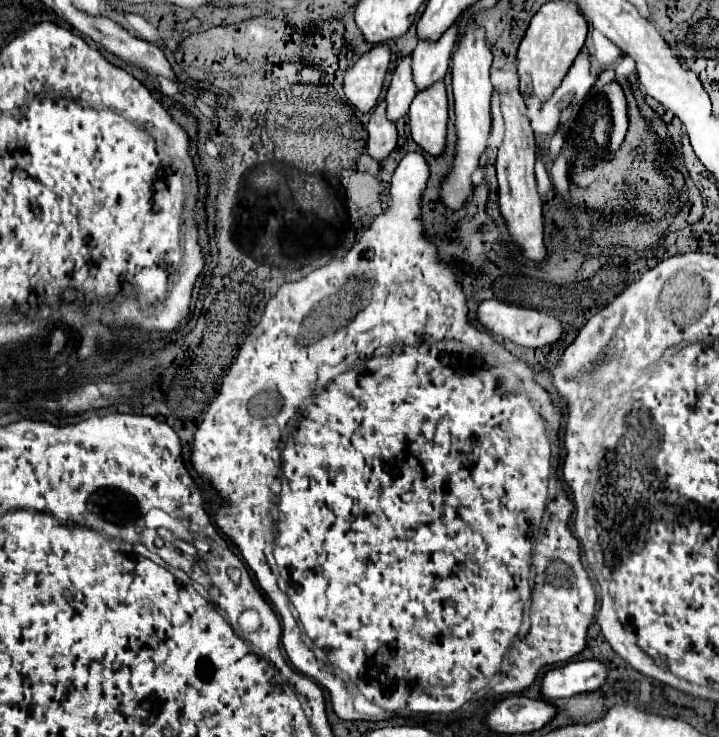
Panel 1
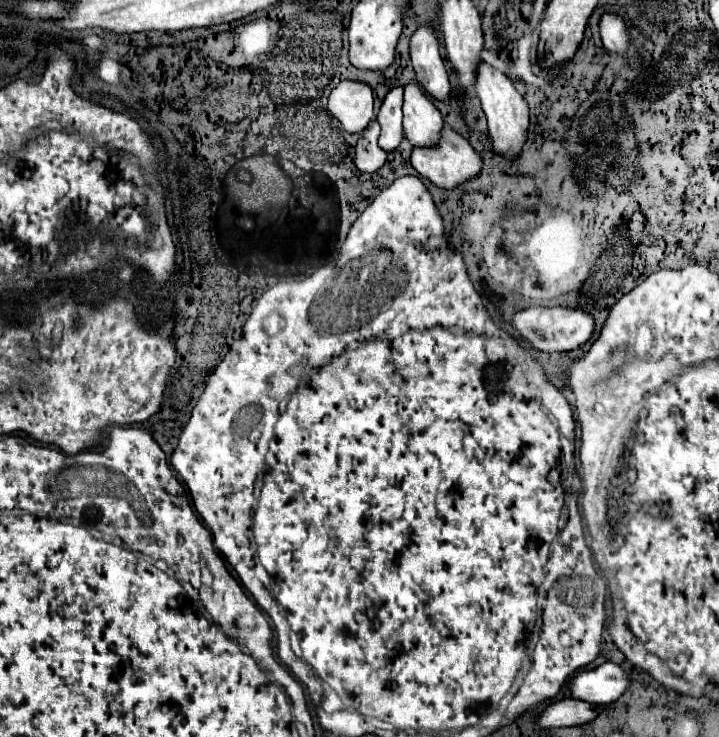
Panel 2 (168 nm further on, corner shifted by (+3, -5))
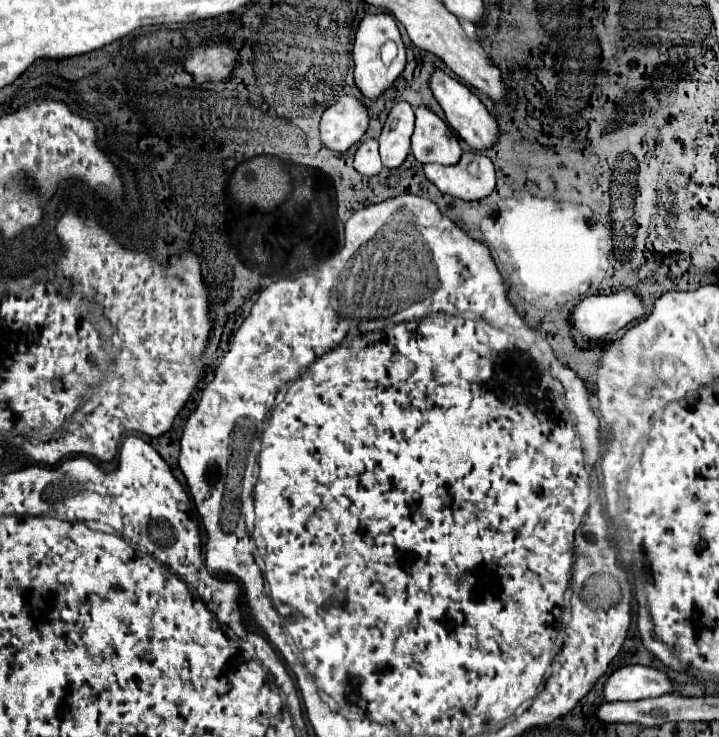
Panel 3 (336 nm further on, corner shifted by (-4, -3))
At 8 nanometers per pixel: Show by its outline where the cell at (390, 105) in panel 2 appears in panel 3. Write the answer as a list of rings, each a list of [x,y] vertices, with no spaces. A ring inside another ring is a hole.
[[[397,102],[381,130],[379,152],[387,168],[397,168],[409,154],[409,138],[413,134],[413,108],[409,102]]]

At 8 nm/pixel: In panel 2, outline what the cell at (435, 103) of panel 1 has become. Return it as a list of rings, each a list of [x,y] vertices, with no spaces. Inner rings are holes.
[[[444,126],[442,130],[442,140],[438,146],[434,148],[414,148],[412,152],[412,158],[410,158],[410,164],[414,166],[414,170],[430,180],[434,186],[438,188],[444,188],[444,190],[452,190],[468,180],[474,180],[478,178],[478,174],[482,172],[482,158],[478,152],[474,152],[474,148],[468,144],[466,138],[462,138],[460,134],[456,134],[450,126]]]

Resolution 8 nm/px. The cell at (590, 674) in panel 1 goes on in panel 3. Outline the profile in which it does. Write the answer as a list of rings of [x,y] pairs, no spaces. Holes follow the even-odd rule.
[[[623,666],[607,678],[603,700],[643,700],[669,692],[673,692],[673,686],[663,672],[647,666]]]

